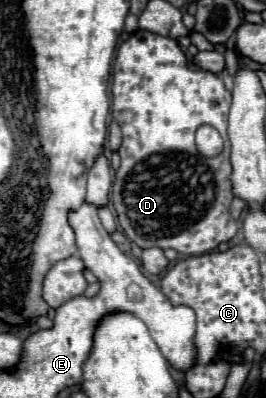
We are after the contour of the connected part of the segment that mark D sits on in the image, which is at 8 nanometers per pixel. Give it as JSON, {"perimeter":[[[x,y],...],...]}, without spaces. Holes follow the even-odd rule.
{"perimeter":[[[138,29],[120,45],[112,73],[112,117],[122,129],[122,145],[118,149],[122,163],[114,173],[112,205],[124,235],[138,247],[172,247],[182,255],[202,255],[236,235],[238,225],[230,215],[234,193],[230,183],[230,143],[226,137],[231,103],[231,92],[222,79],[210,71],[190,67],[174,39]],[[202,125],[210,125],[222,135],[226,145],[220,155],[202,157],[198,153],[194,133]]]}

